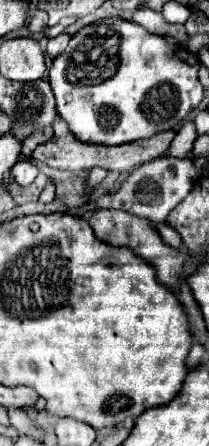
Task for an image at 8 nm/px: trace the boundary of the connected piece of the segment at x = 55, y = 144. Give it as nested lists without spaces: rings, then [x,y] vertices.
[[[60,117],[54,119],[52,127],[54,127],[52,139],[38,145],[32,151],[32,159],[42,161],[54,169],[68,169],[68,171],[90,171],[94,167],[104,167],[108,171],[128,173],[128,171],[132,171],[132,169],[136,169],[156,157],[162,157],[174,139],[174,131],[164,131],[164,133],[154,135],[150,139],[140,139],[140,141],[124,143],[124,145],[88,145],[88,143],[80,143],[76,137],[72,137],[72,133],[68,131],[66,123]]]

